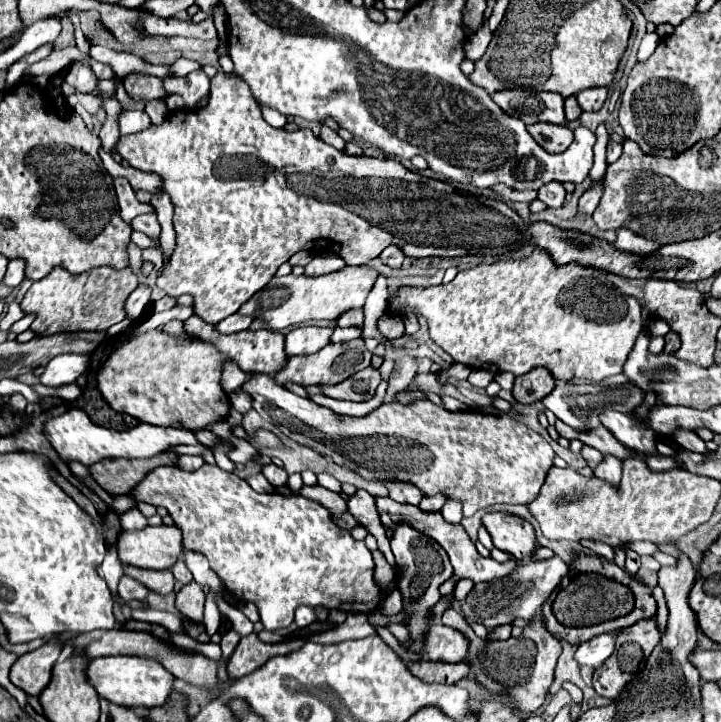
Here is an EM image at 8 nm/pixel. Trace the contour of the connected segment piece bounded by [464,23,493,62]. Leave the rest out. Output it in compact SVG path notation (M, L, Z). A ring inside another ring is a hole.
M484 23L479 31L477 31L471 38L467 39L467 43L465 43L464 47L467 59L475 62L482 57L493 37L493 33L489 31L490 29L488 25Z

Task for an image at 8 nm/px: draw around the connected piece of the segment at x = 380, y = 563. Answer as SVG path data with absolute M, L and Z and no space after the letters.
M377 549L373 551L373 559L375 559L375 575L381 581L385 593L391 593L395 589L395 579L393 579L393 569L391 565L385 561L385 555Z

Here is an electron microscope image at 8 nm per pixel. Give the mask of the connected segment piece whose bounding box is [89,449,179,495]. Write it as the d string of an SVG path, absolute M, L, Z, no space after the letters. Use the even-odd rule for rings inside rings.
M165 451L159 453L157 457L151 459L137 459L137 461L129 461L129 459L113 459L113 461L101 461L97 465L93 465L91 475L93 479L111 495L125 495L129 493L147 473L151 473L151 469L161 467L161 465L175 465L179 459L179 455L175 451Z

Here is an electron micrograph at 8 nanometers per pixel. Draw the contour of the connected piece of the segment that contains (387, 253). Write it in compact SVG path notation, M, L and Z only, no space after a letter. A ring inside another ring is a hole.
M389 245L389 247L383 249L383 253L379 255L379 259L381 259L385 265L389 265L389 267L401 267L403 257L405 257L405 255L403 255L395 245Z

